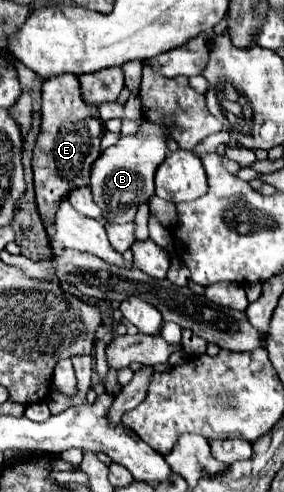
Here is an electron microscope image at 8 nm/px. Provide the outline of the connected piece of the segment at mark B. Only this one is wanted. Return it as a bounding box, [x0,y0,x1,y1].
[90,122,168,224]

